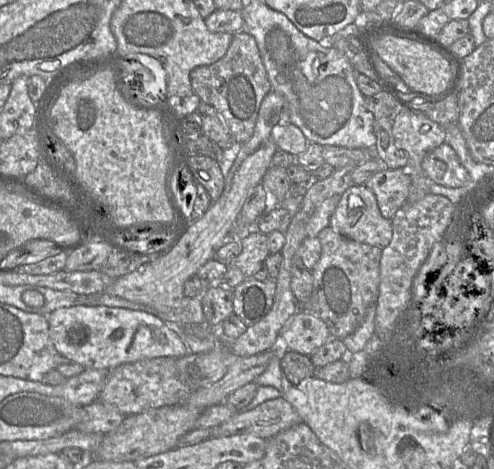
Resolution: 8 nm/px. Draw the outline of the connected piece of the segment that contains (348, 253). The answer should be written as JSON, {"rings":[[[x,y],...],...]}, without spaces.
{"rings":[[[329,226],[320,231],[317,237],[322,253],[311,271],[312,294],[300,309],[321,319],[331,338],[344,339],[363,322],[369,307],[377,303],[382,249],[343,237]]]}

